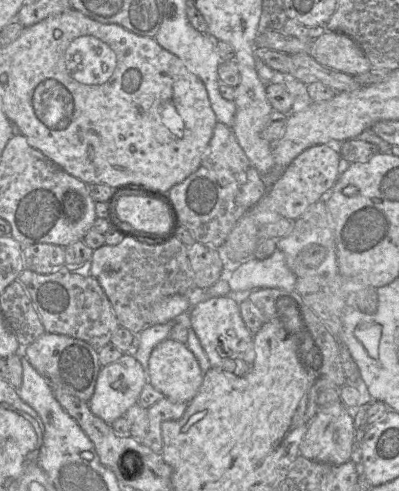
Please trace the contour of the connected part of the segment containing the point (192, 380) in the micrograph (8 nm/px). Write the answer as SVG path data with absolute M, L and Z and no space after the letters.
M167 338L151 352L147 382L173 402L188 404L198 393L203 381L200 365L186 344Z

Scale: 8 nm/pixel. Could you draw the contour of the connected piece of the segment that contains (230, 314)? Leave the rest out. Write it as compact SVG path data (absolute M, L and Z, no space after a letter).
M230 296L209 297L193 305L188 313L191 328L196 333L211 367L233 373L234 360L243 360L250 370L255 360L253 335L245 325L239 305Z

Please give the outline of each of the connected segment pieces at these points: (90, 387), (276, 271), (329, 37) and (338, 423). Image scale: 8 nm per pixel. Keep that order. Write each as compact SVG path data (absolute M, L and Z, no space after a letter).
M44 333L33 343L22 347L22 356L25 357L35 370L40 373L50 384L52 389L63 389L67 393L89 402L91 399L101 364L98 351L87 342L70 336Z
M276 249L268 258L258 260L250 257L241 264L235 264L226 267L224 277L229 284L232 293L236 292L251 292L261 288L276 288L287 291L295 290L296 276L286 264L284 253Z
M326 31L310 42L310 55L321 65L351 76L372 69L360 46L340 32Z
M342 403L318 408L299 444L299 454L328 464L343 464L352 459L353 419Z

